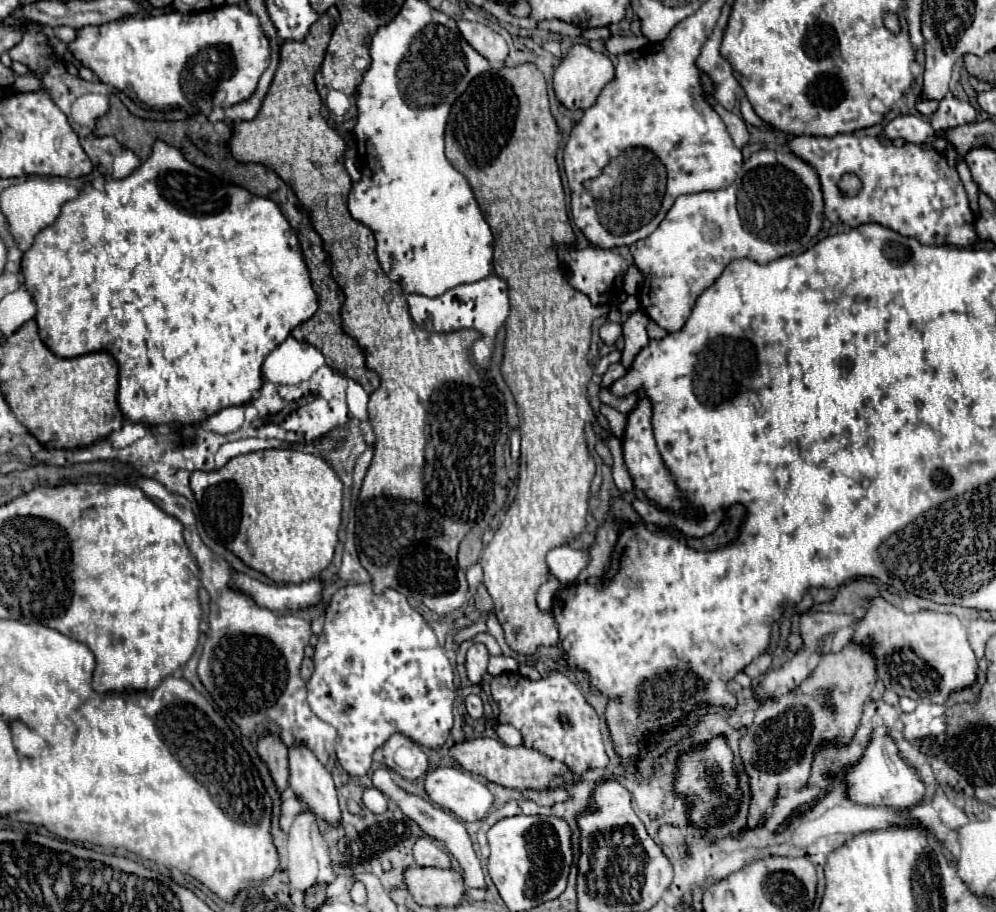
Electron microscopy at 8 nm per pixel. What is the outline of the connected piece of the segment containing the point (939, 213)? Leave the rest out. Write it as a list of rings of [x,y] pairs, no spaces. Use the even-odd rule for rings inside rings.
[[[842,133],[836,137],[808,137],[798,135],[788,141],[790,151],[798,155],[798,159],[806,161],[814,167],[820,179],[822,195],[824,195],[824,215],[832,223],[844,223],[848,227],[860,227],[862,223],[880,223],[890,227],[892,231],[914,237],[922,245],[958,245],[958,247],[972,247],[978,241],[976,233],[976,213],[970,209],[968,195],[964,185],[954,167],[942,157],[936,149],[924,149],[916,143],[904,143],[902,147],[882,145],[880,137],[864,135],[856,137],[854,133]],[[844,173],[854,173],[862,181],[862,189],[856,195],[846,195],[840,191],[838,181]]]

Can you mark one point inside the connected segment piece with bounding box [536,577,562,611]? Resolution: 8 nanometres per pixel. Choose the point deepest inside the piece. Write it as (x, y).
(544, 598)

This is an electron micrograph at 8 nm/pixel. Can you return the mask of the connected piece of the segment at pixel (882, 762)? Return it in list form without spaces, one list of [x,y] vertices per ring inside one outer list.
[[[884,727],[874,729],[868,749],[864,751],[860,763],[854,767],[848,767],[842,775],[842,779],[848,785],[848,795],[852,801],[862,805],[892,805],[892,807],[910,807],[918,799],[924,797],[924,785],[916,771],[906,765],[904,759],[900,759],[898,749],[894,741],[888,737]]]

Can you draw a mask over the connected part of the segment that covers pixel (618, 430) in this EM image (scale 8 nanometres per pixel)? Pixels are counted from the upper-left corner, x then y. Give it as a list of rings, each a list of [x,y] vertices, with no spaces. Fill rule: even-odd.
[[[602,405],[602,407],[600,407],[600,413],[608,419],[610,431],[612,431],[618,439],[622,439],[622,435],[624,435],[624,427],[626,427],[626,415],[614,411],[614,409],[608,407],[608,405]]]

